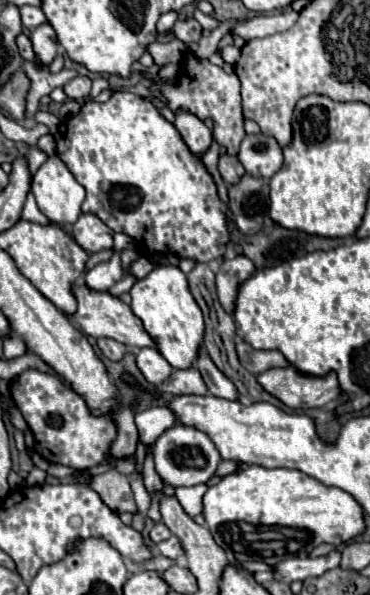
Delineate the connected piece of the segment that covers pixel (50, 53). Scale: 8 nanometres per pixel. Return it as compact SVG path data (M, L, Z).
M43 23L39 27L35 27L31 33L29 33L31 41L33 41L33 49L35 49L35 55L37 55L37 61L47 67L53 57L57 55L59 51L59 43L57 43L57 35L53 31L53 27L49 23Z

